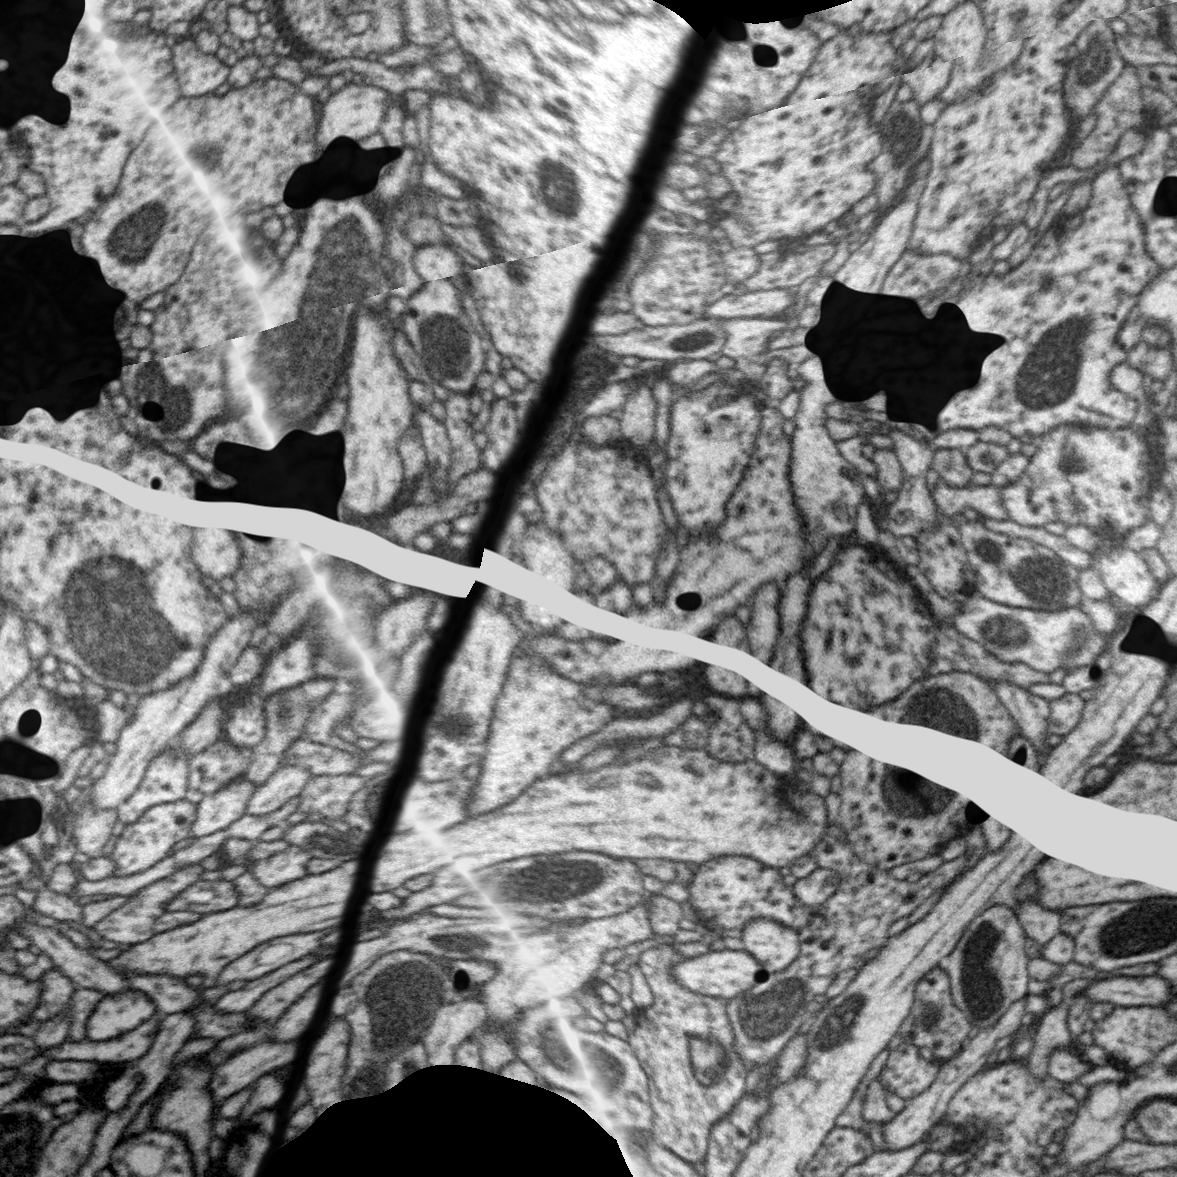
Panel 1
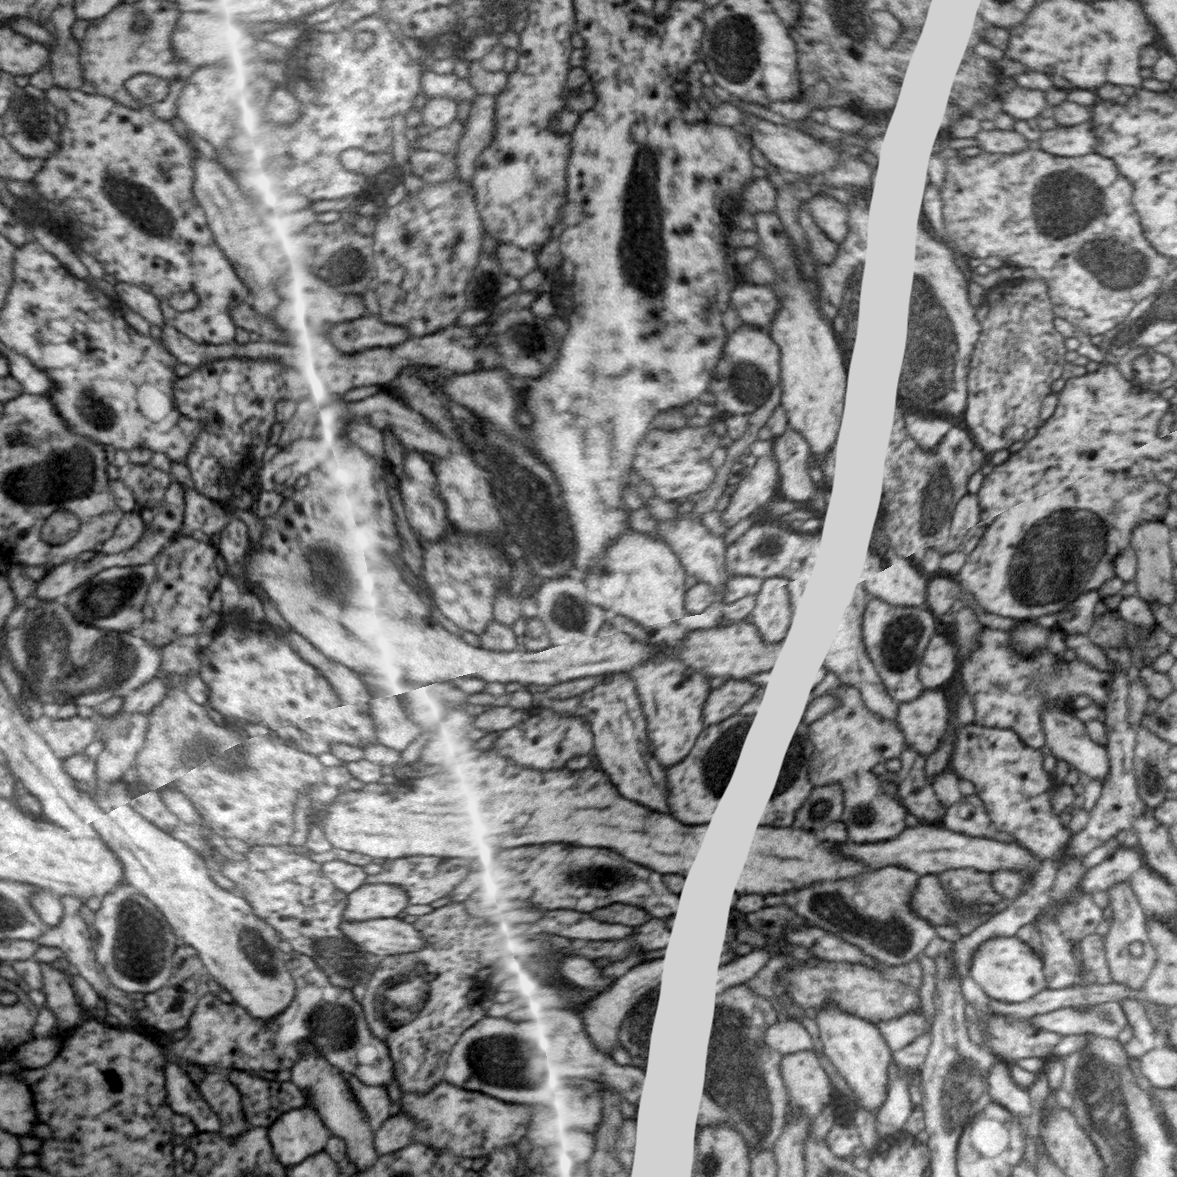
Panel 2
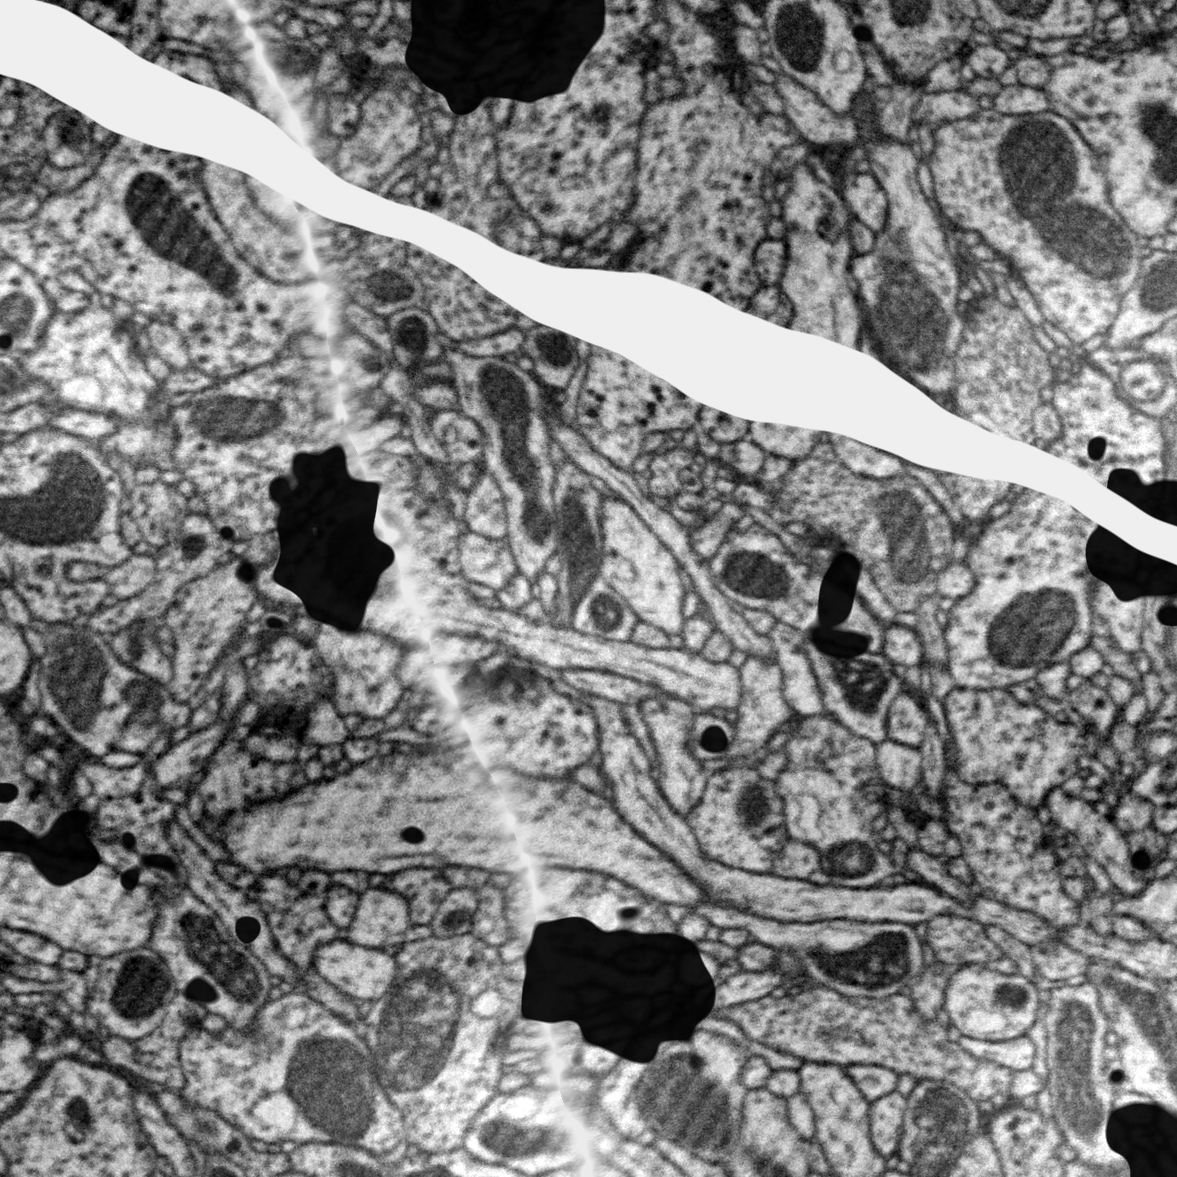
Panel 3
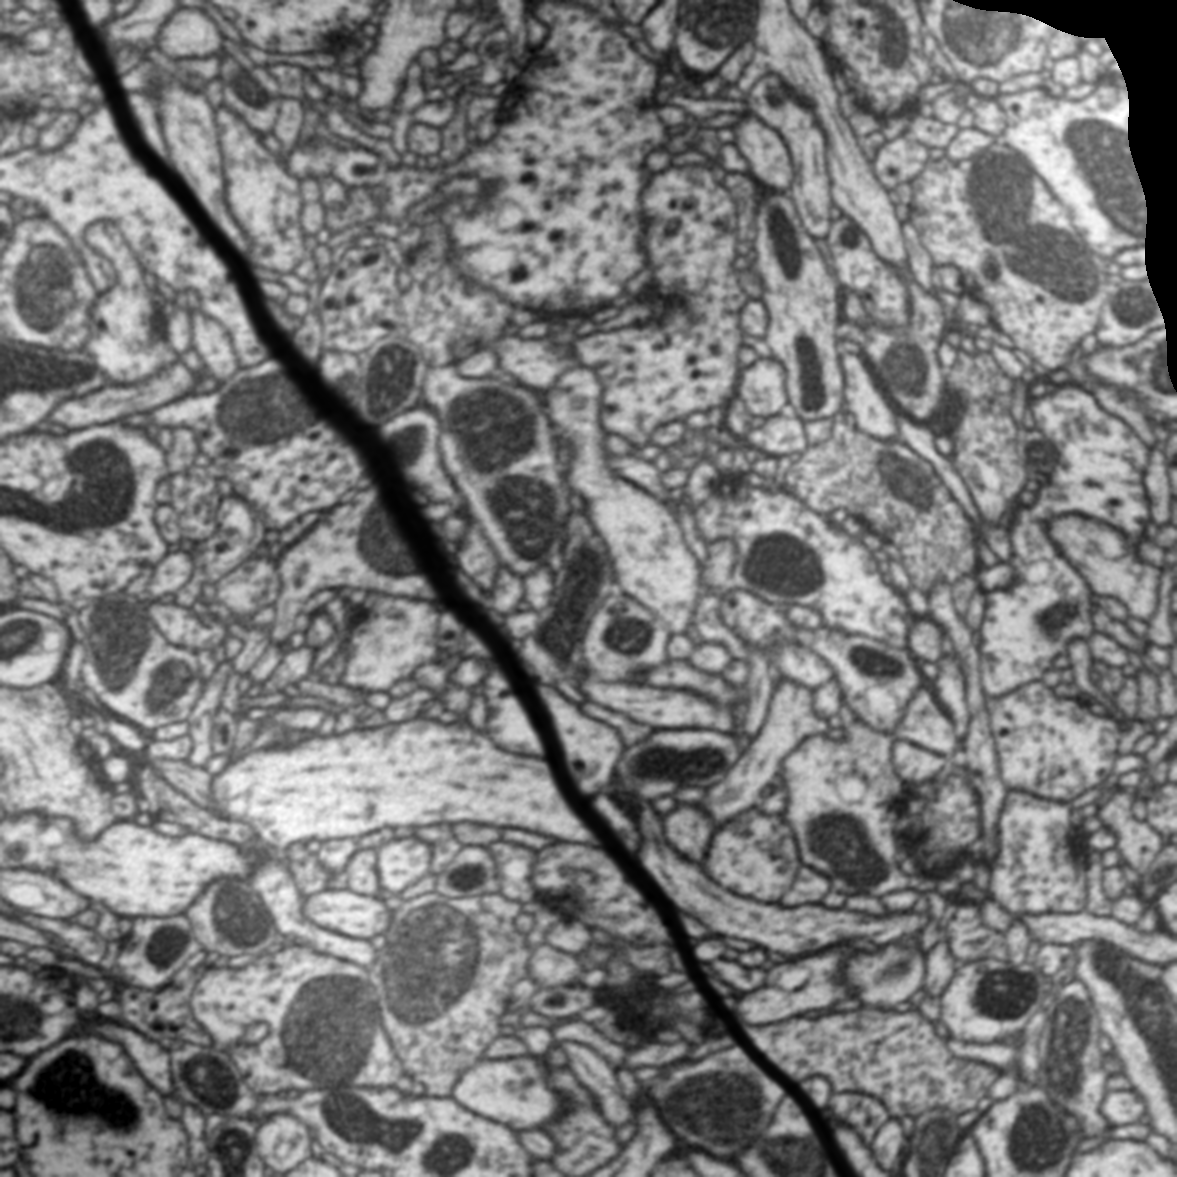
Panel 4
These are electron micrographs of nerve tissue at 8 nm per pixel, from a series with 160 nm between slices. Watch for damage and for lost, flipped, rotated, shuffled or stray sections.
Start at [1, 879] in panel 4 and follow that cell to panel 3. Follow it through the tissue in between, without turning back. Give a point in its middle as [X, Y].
[36, 948]

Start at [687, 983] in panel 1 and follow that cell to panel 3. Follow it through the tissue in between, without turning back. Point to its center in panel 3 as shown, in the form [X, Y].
[359, 972]

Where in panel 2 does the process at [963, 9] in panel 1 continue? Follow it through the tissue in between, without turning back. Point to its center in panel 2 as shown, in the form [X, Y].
[205, 104]

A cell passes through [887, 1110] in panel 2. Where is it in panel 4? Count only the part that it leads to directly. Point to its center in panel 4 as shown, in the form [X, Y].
[888, 1144]

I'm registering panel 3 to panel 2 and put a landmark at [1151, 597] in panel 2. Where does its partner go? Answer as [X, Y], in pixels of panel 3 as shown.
[1130, 663]

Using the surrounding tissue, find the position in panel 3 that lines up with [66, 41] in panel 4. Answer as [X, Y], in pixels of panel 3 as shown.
[36, 119]

